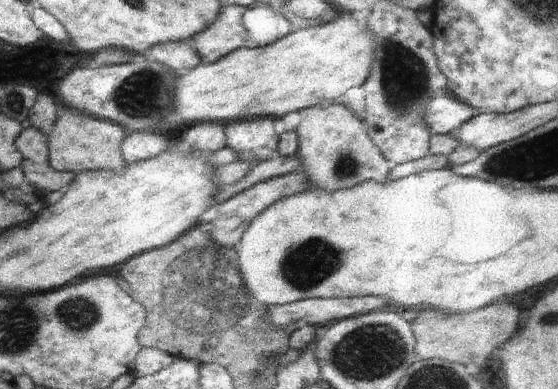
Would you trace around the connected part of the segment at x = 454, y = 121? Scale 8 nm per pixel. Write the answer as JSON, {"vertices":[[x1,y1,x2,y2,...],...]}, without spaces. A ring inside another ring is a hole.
{"vertices":[[436,96,429,102,426,120,431,134,451,134,478,114,476,108,450,96]]}

